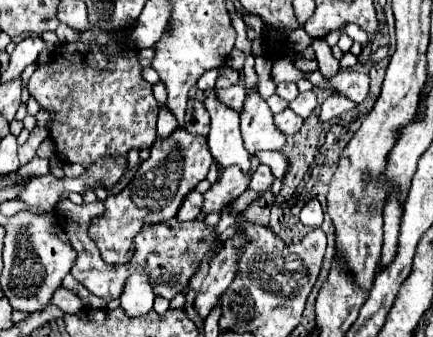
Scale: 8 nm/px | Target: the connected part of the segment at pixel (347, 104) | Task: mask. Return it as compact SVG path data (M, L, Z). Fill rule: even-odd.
M334 93L320 105L320 121L328 121L332 117L338 117L338 115L342 115L354 107L356 107L356 103L352 99L344 97L340 93Z

